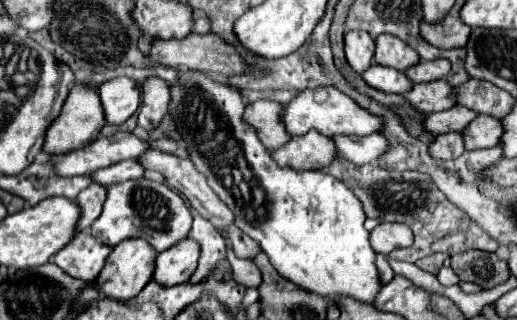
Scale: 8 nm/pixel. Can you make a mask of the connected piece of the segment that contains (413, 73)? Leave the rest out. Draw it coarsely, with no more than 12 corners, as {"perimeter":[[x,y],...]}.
{"perimeter":[[444,58],[408,68],[404,74],[414,82],[434,82],[450,72]]}

